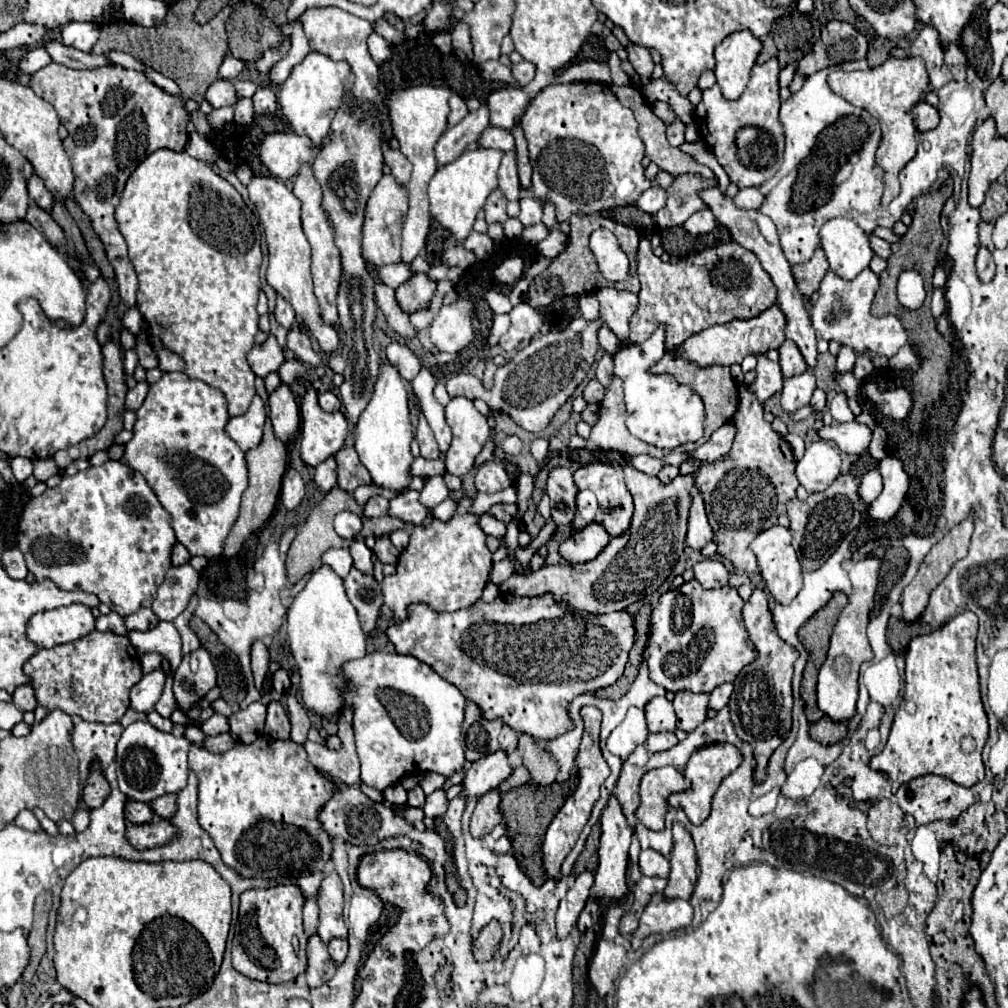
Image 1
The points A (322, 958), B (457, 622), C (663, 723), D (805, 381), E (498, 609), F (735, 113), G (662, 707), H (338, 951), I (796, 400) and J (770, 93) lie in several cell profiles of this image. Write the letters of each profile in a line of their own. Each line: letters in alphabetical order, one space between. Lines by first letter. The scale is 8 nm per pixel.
A
B E
C G
D I
F J
H

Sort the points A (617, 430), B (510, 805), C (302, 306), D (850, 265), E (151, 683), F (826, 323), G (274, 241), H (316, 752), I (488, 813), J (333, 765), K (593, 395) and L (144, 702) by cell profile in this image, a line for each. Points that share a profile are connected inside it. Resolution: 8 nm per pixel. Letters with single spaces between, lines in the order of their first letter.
A
B
C G
D
E L
F
H J
I
K

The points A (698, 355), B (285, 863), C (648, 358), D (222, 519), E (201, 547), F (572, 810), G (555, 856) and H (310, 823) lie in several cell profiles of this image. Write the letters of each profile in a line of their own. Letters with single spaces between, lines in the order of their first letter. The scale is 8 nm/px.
A
B H
C
D E
F G

